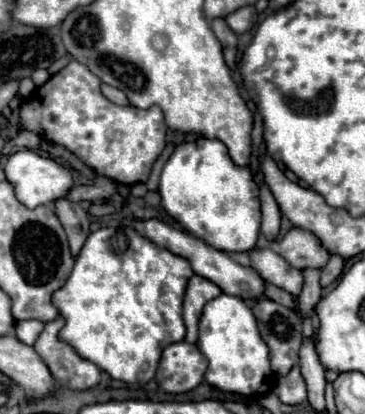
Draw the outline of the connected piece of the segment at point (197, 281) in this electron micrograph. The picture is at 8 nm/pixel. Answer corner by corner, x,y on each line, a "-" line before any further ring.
193,275
187,281
185,299
183,299
183,319
187,327
187,335
185,335
187,343
197,343
197,323
201,317
201,309
207,301
211,301
217,295
221,295
221,289
213,281
207,281
205,277

